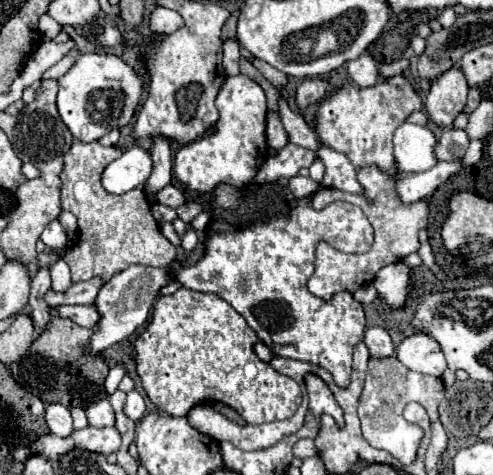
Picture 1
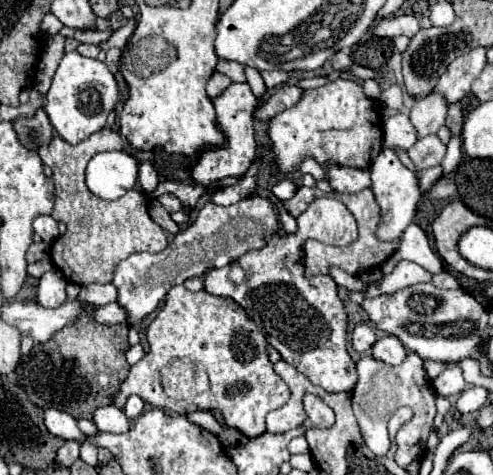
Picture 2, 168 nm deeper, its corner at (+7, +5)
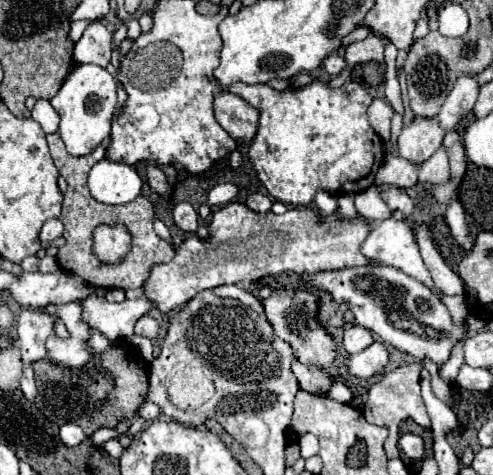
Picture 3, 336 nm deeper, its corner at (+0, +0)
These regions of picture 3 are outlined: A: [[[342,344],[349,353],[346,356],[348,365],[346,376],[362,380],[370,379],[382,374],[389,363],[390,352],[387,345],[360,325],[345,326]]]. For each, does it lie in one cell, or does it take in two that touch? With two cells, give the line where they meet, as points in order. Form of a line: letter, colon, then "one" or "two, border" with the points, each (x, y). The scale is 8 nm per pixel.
A: two, border (377, 339), (360, 351), (349, 353)

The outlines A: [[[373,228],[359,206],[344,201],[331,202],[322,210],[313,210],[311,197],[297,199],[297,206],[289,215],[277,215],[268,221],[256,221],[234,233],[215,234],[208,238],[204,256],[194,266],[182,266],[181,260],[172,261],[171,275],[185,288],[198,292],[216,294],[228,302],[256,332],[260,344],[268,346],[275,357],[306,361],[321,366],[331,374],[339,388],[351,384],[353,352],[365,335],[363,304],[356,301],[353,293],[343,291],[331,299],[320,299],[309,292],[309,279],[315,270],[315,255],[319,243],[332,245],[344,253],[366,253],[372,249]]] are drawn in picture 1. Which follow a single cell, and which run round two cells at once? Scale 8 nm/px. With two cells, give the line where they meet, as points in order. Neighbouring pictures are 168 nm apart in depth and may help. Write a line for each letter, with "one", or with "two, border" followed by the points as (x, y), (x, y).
A: one

